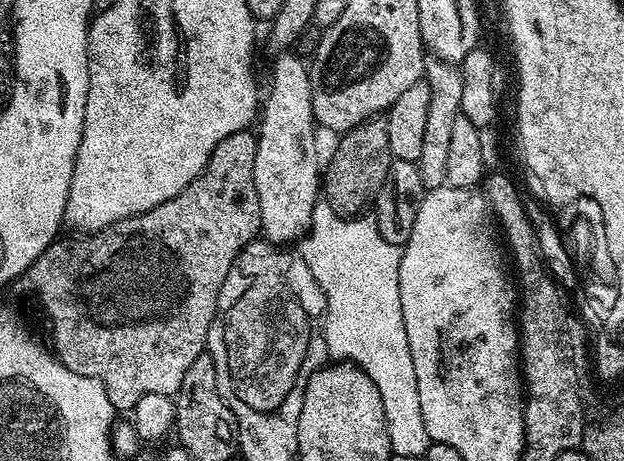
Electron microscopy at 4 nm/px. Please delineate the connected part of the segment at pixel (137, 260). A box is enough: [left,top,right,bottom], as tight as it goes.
[19,131,260,411]

